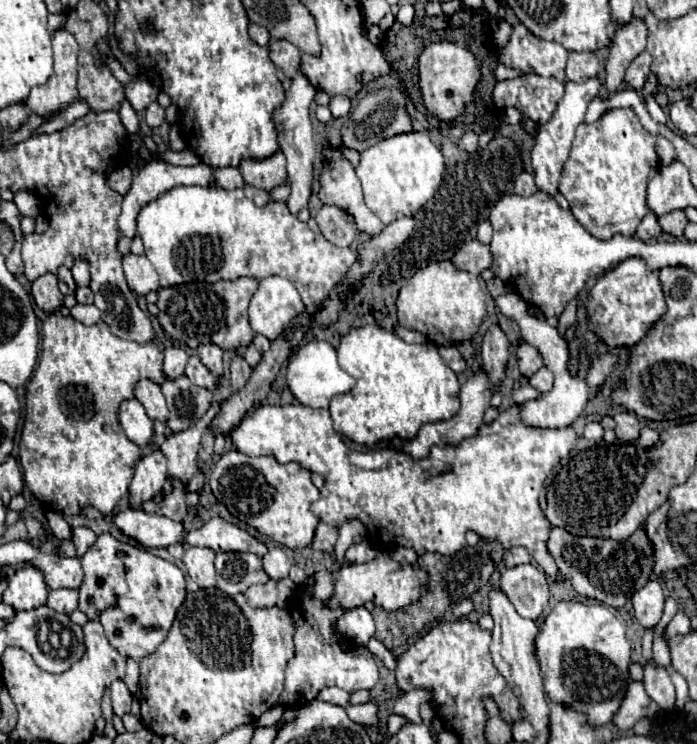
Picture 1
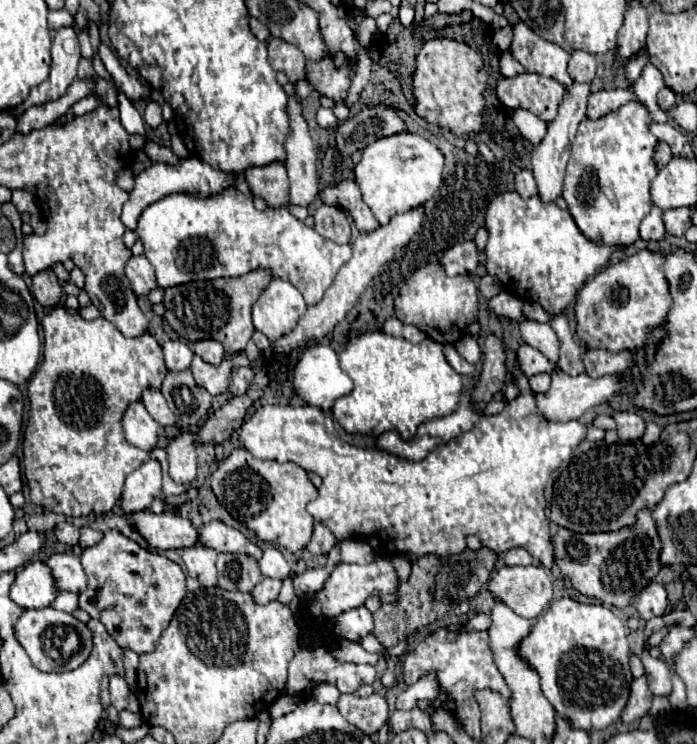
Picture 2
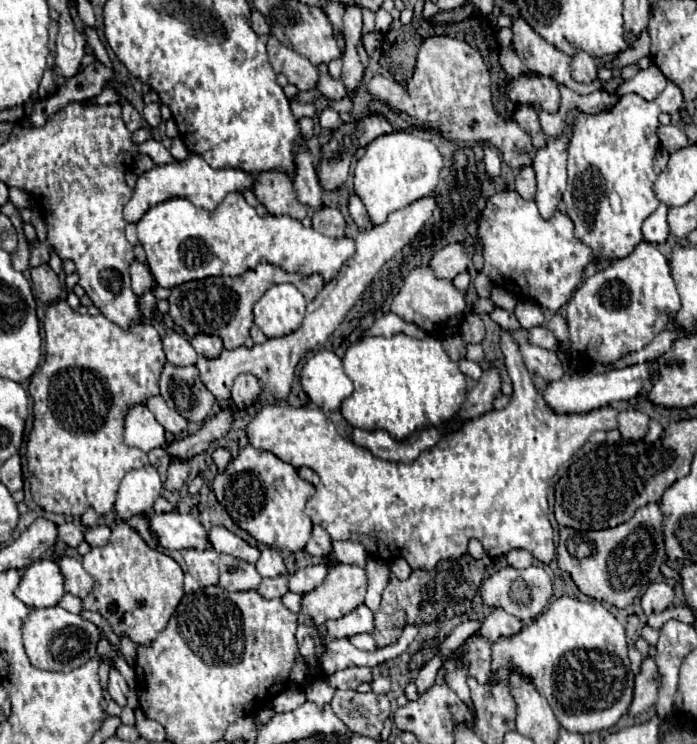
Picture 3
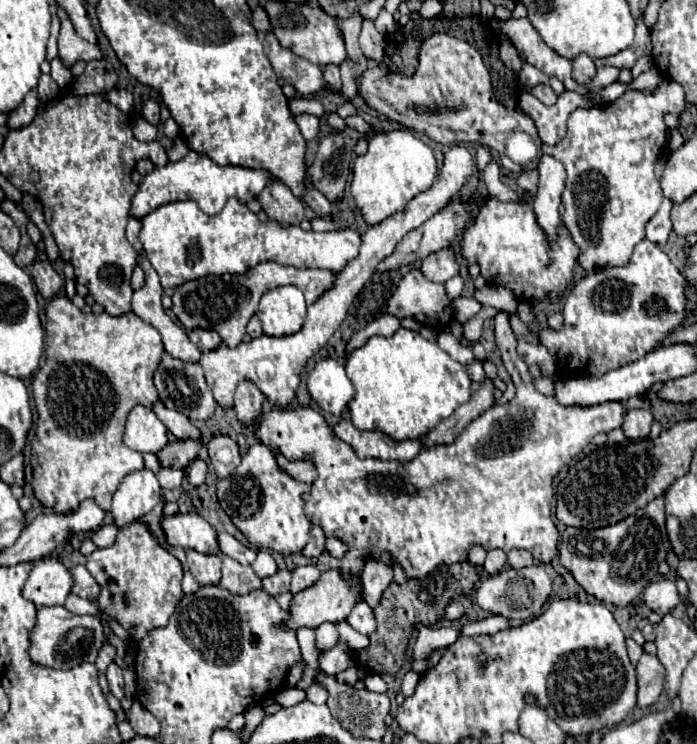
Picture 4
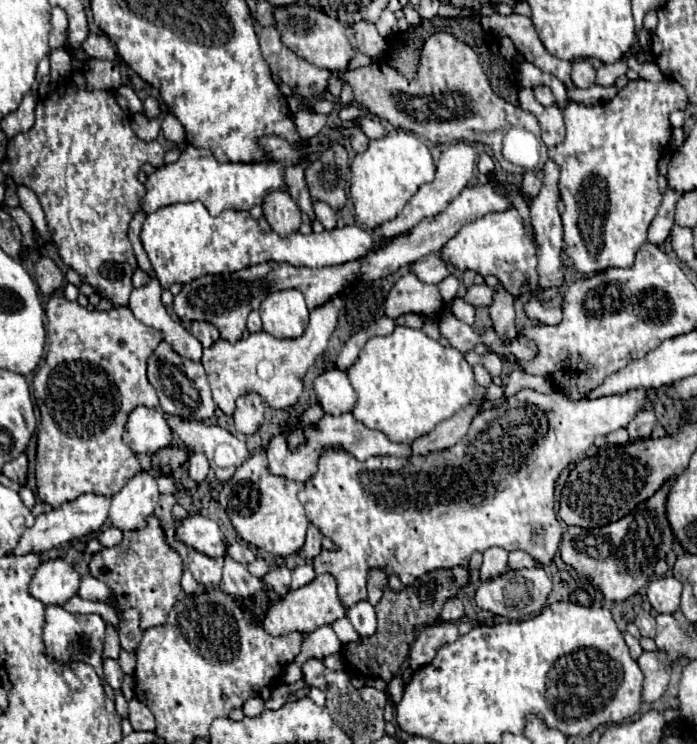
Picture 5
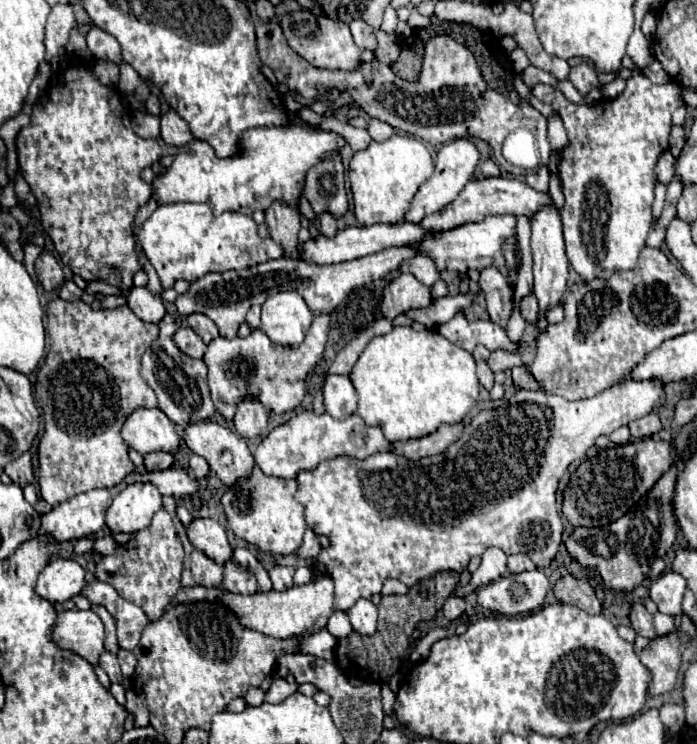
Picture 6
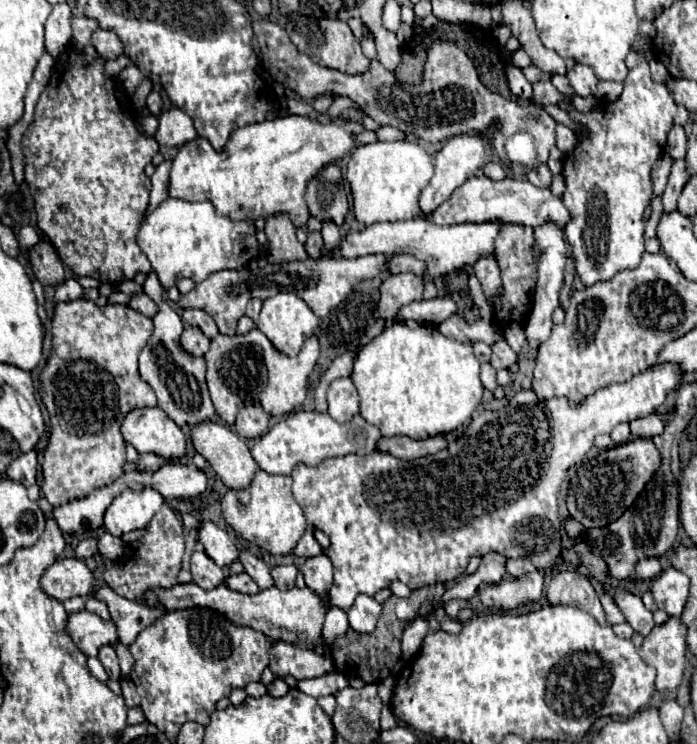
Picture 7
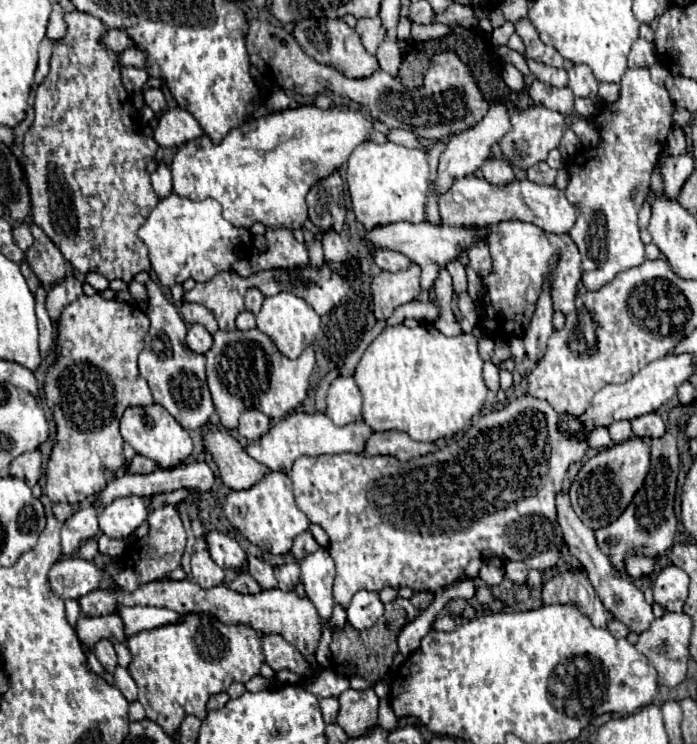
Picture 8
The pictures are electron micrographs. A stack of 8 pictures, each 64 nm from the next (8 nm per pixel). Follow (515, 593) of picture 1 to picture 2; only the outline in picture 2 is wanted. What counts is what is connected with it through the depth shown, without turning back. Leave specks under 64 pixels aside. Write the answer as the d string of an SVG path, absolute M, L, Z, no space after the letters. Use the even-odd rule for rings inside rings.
M504 566L490 578L488 590L518 616L534 620L552 600L552 578L544 566Z

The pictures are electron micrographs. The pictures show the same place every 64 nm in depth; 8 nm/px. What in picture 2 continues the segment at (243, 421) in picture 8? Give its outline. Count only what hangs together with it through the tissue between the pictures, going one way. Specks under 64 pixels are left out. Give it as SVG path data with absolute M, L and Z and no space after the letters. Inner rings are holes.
M238 368L232 376L230 382L230 394L232 396L244 396L248 392L248 388L254 382L254 370L252 368Z

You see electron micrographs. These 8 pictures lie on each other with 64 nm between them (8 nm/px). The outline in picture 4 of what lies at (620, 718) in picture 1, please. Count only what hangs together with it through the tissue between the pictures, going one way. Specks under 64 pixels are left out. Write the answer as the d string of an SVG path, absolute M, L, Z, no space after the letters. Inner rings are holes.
M642 654L640 662L636 664L636 672L638 672L638 706L652 706L664 688L664 676L666 670L660 664L658 656L652 654Z

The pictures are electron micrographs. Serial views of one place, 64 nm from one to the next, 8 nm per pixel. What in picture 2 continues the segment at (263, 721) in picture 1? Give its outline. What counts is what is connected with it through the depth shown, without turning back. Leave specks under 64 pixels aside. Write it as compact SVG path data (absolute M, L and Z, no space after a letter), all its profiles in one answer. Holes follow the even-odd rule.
M282 694L282 696L270 706L270 716L276 718L276 716L282 716L282 714L288 714L288 712L292 712L296 706L298 706L298 698L296 698L296 696Z

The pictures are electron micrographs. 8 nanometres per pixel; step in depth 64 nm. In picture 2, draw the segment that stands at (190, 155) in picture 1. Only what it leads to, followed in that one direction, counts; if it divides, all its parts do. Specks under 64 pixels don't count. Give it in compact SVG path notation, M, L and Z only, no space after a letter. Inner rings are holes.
M148 142L148 144L144 146L144 152L148 154L148 158L150 158L152 162L178 162L178 160L180 160L178 156L174 156L174 152L172 152L170 148L158 146L158 144L154 144L154 142Z

